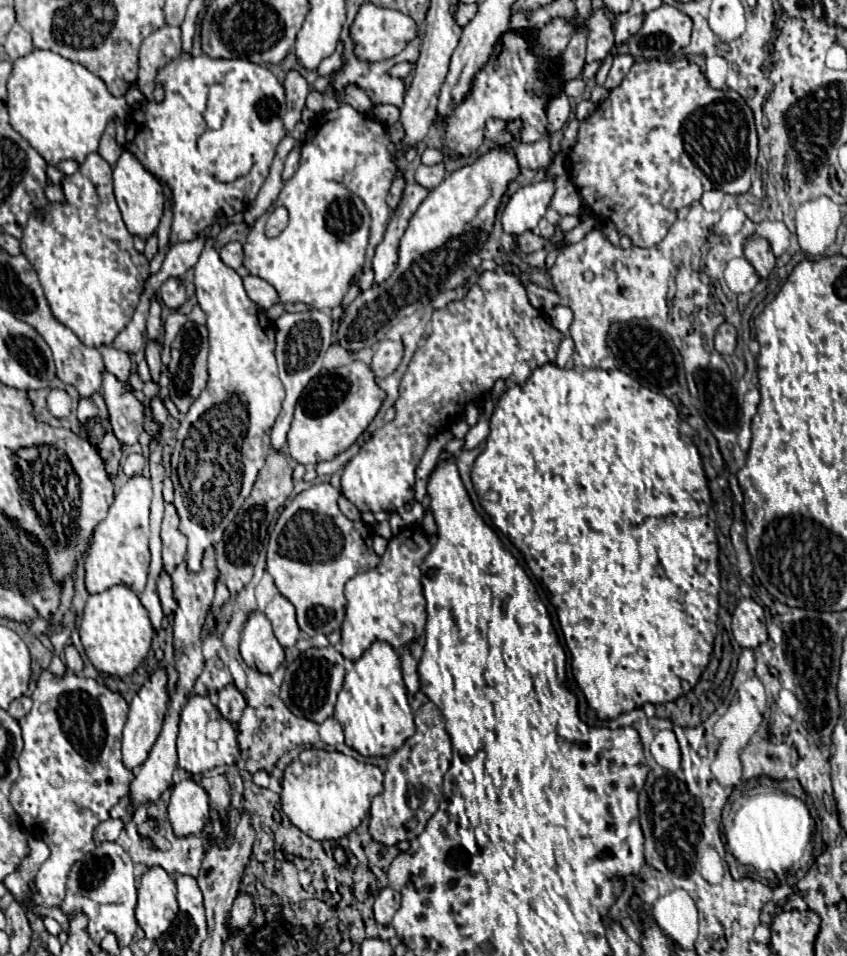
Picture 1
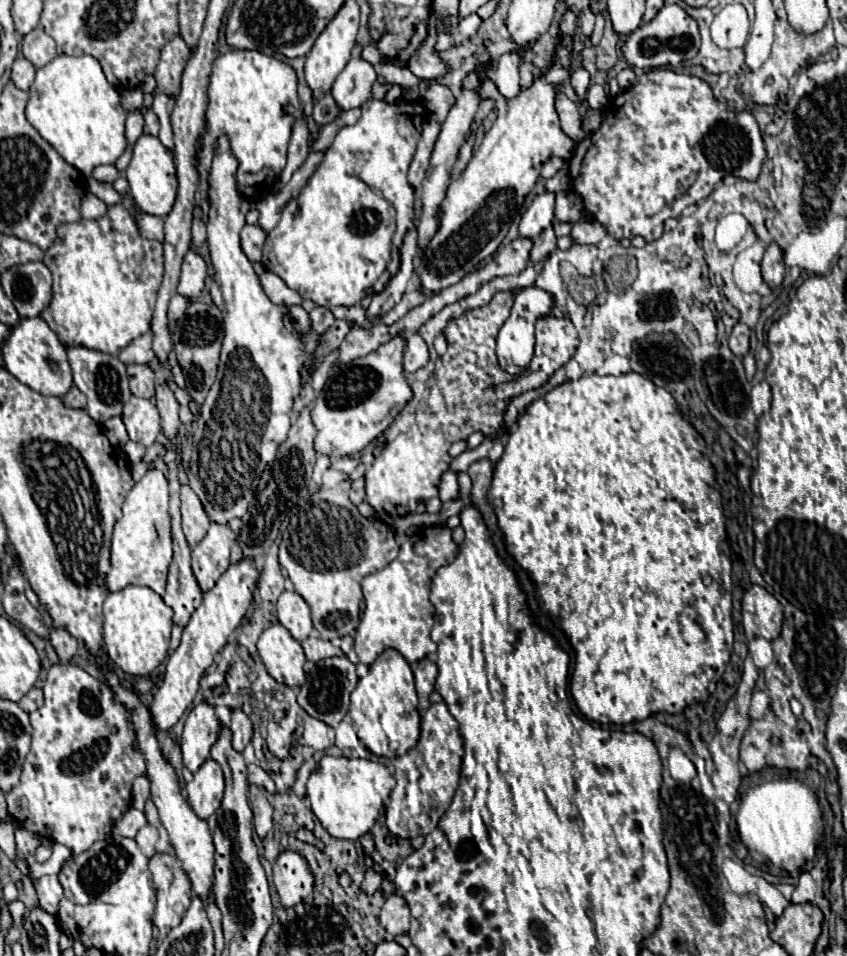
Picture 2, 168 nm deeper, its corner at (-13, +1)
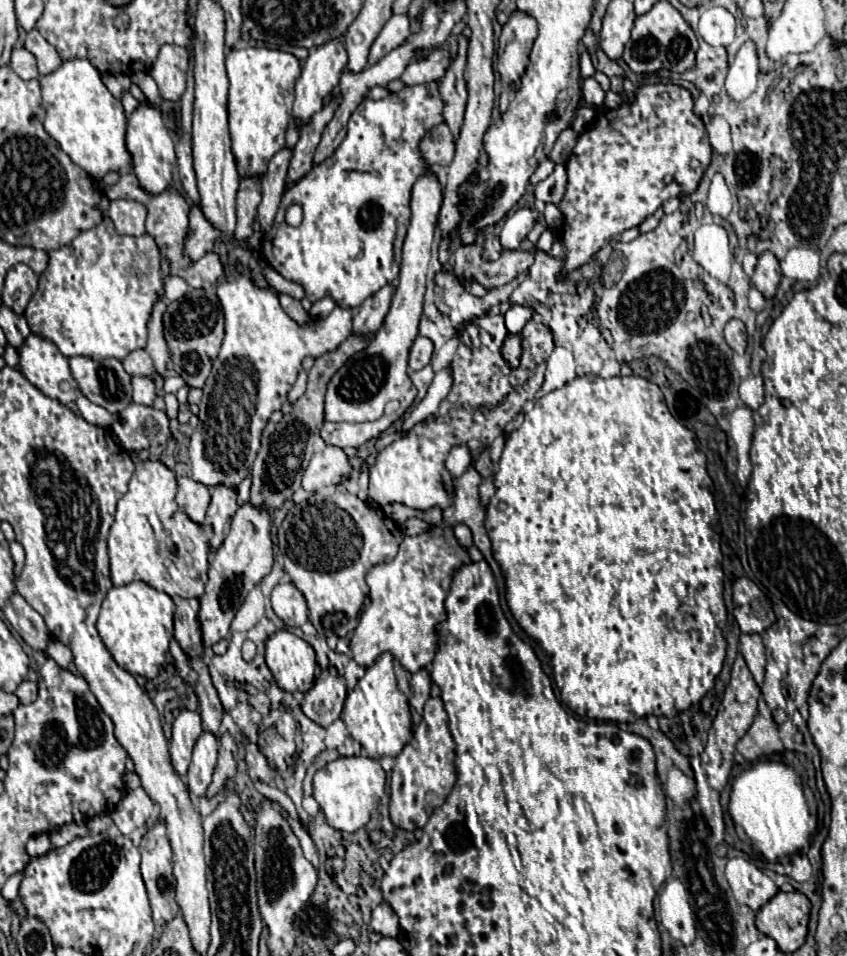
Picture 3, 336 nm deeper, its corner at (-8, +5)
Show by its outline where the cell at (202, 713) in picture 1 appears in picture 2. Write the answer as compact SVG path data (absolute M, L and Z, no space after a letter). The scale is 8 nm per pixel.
M207 702L197 704L187 716L181 736L183 764L191 772L197 772L197 768L209 758L209 750L217 742L217 732L221 732L221 722L215 708Z

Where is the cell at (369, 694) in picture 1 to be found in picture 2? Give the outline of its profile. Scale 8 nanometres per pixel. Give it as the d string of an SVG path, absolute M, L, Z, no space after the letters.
M387 648L371 666L369 676L359 678L351 692L349 716L359 740L377 756L397 758L413 748L421 734L421 716L417 710L417 692L413 672L407 660L393 648Z

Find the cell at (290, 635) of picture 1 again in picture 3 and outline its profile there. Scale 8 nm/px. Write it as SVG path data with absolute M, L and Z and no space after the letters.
M278 584L272 590L272 608L286 626L302 626L308 622L308 610L304 594L292 584Z

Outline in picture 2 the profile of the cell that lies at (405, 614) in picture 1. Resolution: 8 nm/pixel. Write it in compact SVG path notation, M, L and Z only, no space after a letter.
M447 526L419 528L417 534L405 538L399 556L387 568L363 578L361 590L365 596L365 610L354 638L355 652L363 664L369 666L375 662L385 648L399 650L407 662L417 662L435 654L437 644L429 636L435 614L429 602L429 588L435 570L449 564L455 554L457 544L451 540L451 530Z

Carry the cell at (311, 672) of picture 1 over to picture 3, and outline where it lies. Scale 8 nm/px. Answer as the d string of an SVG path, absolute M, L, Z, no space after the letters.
M326 668L316 678L310 692L304 696L302 710L304 714L320 724L322 728L330 726L342 712L346 700L346 684L336 668Z

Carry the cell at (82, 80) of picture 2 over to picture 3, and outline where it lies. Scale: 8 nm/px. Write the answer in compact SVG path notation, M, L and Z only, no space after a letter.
M66 60L56 72L42 76L40 84L42 84L42 106L46 110L44 128L62 146L62 150L72 158L74 164L82 166L82 170L86 170L92 178L102 178L110 170L118 172L122 168L132 168L132 156L124 142L126 136L124 108L120 100L108 92L108 88L100 80L98 70L88 60Z

